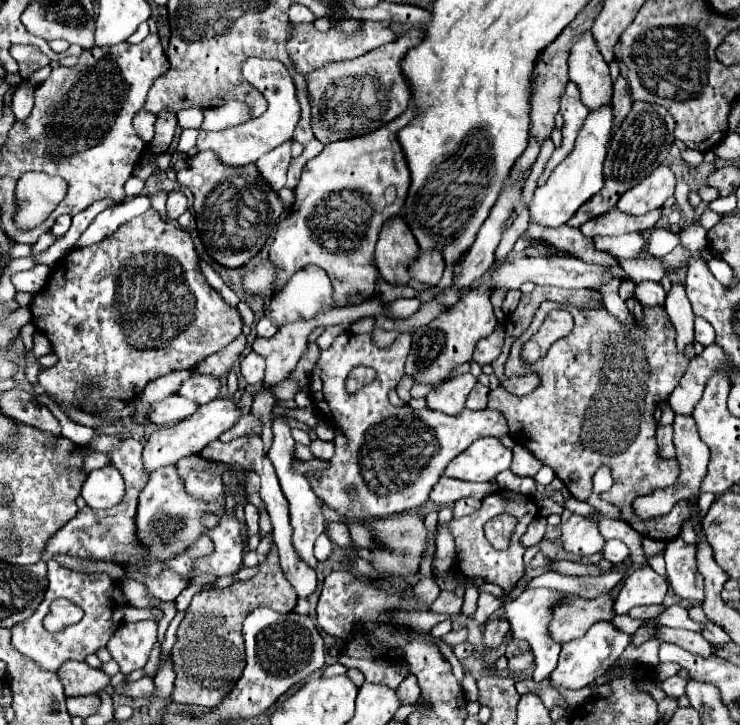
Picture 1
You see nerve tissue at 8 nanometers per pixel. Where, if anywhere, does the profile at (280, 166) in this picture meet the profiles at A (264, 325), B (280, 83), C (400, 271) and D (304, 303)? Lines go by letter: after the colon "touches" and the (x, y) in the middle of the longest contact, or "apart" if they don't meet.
A: apart
B: touches (271, 149)
C: apart
D: apart

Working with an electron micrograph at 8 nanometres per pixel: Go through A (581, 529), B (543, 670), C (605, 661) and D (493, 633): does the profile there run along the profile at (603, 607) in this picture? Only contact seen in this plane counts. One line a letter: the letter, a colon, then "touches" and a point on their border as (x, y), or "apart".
A: apart
B: touches (551, 619)
C: touches (587, 630)
D: apart

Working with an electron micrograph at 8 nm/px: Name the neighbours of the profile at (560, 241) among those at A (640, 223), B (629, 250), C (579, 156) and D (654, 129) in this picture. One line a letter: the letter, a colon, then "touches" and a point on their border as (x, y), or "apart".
A: touches (584, 234)
B: touches (601, 250)
C: touches (547, 226)
D: touches (572, 226)

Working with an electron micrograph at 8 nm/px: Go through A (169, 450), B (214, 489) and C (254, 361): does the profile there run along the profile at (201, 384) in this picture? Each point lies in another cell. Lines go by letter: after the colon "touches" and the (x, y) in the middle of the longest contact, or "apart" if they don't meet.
A: touches (207, 402)
B: apart
C: apart

